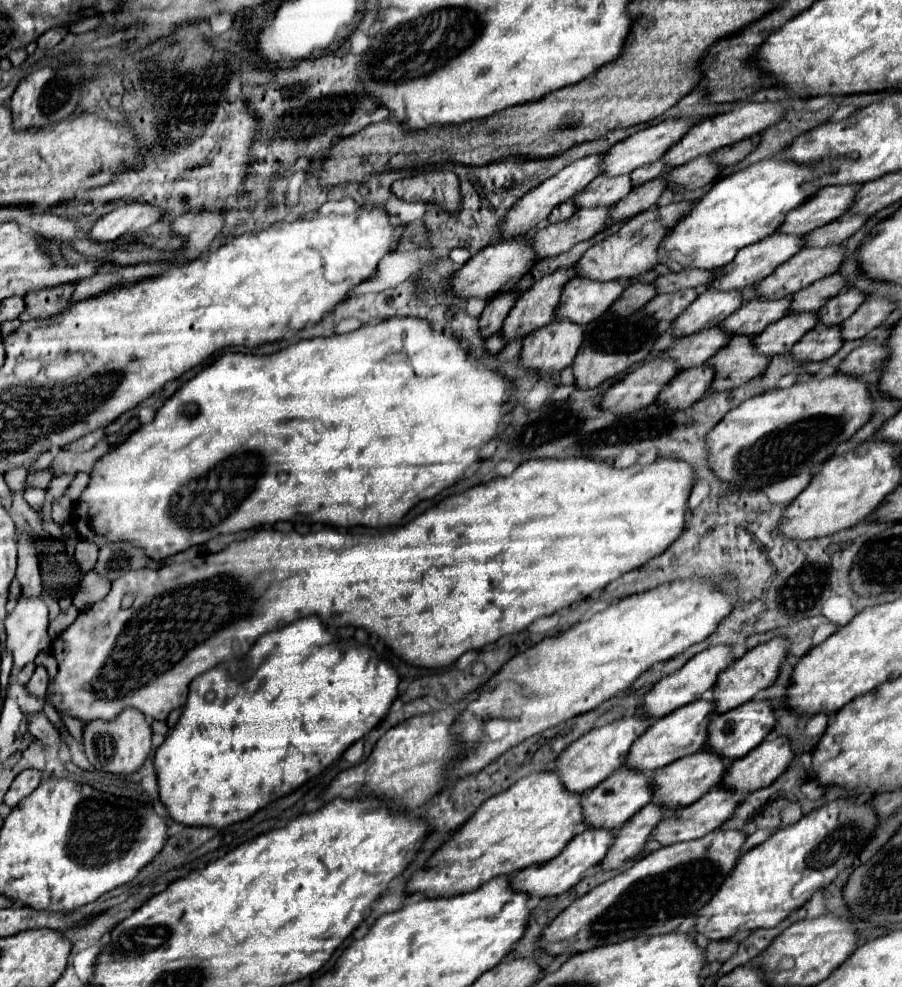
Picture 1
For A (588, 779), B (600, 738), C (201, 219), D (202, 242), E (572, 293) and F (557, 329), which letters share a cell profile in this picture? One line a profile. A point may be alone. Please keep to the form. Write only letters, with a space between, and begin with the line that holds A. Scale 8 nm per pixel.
A B
C D
E
F

